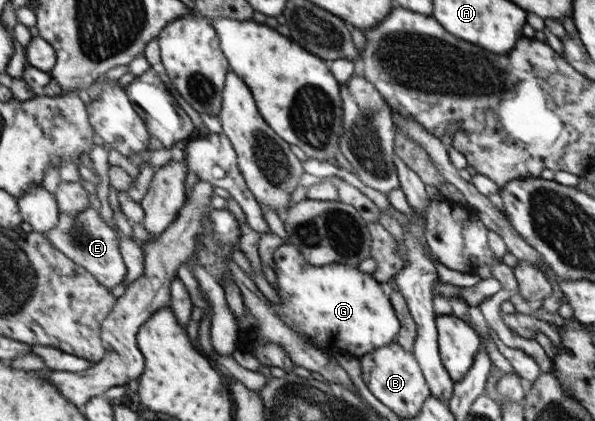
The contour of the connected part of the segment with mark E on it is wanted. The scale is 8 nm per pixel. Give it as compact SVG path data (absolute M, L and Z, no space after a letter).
M90 204L86 209L80 210L76 215L64 215L59 212L58 223L43 236L56 248L59 249L68 259L84 267L100 283L110 288L123 283L127 267L121 256L119 246L119 235L101 215L100 212Z

